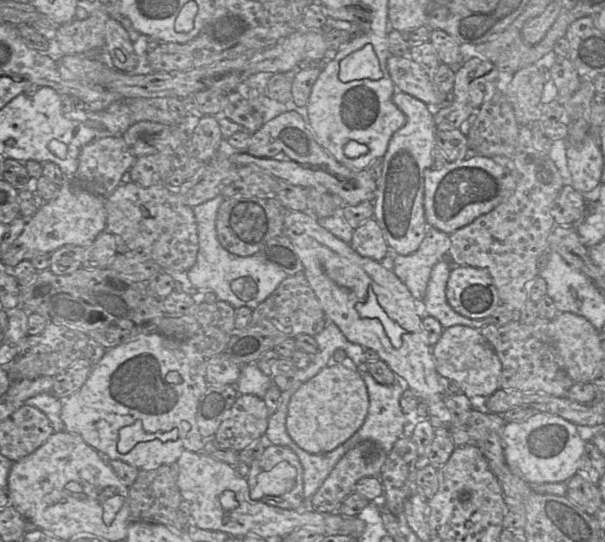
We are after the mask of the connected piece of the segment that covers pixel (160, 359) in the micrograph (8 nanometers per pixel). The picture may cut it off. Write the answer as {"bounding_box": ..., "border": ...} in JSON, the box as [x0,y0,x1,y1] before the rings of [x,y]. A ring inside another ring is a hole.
{"bounding_box":[61,333,209,470],"border":[[[160,333],[143,334],[131,341],[113,347],[107,350],[102,359],[92,368],[86,382],[82,385],[82,387],[62,400],[61,420],[65,425],[65,431],[79,435],[89,446],[98,451],[106,460],[120,460],[133,467],[136,467],[139,470],[155,469],[161,465],[175,464],[184,450],[191,452],[202,452],[206,439],[200,435],[196,421],[196,414],[199,400],[209,386],[206,381],[206,361],[207,359],[202,356],[200,351],[193,344],[166,337]],[[137,420],[142,422],[144,431],[148,433],[168,432],[174,428],[177,428],[179,431],[178,439],[167,442],[163,442],[159,439],[139,442],[128,453],[119,453],[117,450],[119,430],[123,427],[133,424]]]}

